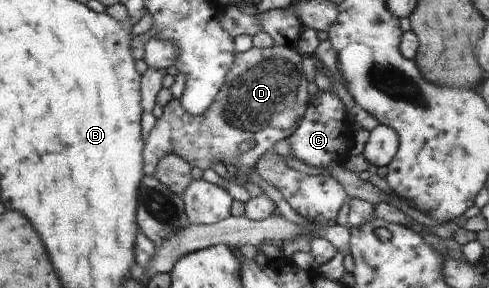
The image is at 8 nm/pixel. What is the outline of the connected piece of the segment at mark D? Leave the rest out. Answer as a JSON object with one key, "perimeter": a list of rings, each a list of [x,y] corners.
{"perimeter":[[[273,45],[269,48],[258,49],[252,46],[246,52],[236,52],[233,64],[227,71],[224,83],[216,94],[211,106],[204,115],[190,115],[181,106],[179,98],[172,98],[164,107],[163,113],[157,118],[154,127],[145,139],[143,147],[143,172],[146,176],[152,176],[156,172],[160,160],[168,154],[176,154],[191,167],[200,167],[205,170],[212,163],[222,163],[226,167],[234,165],[239,174],[248,176],[243,186],[248,190],[252,198],[266,195],[264,191],[252,182],[249,174],[255,169],[256,160],[281,139],[289,138],[300,125],[305,114],[305,108],[309,104],[310,97],[307,91],[308,80],[302,70],[304,56],[288,46]]]}

